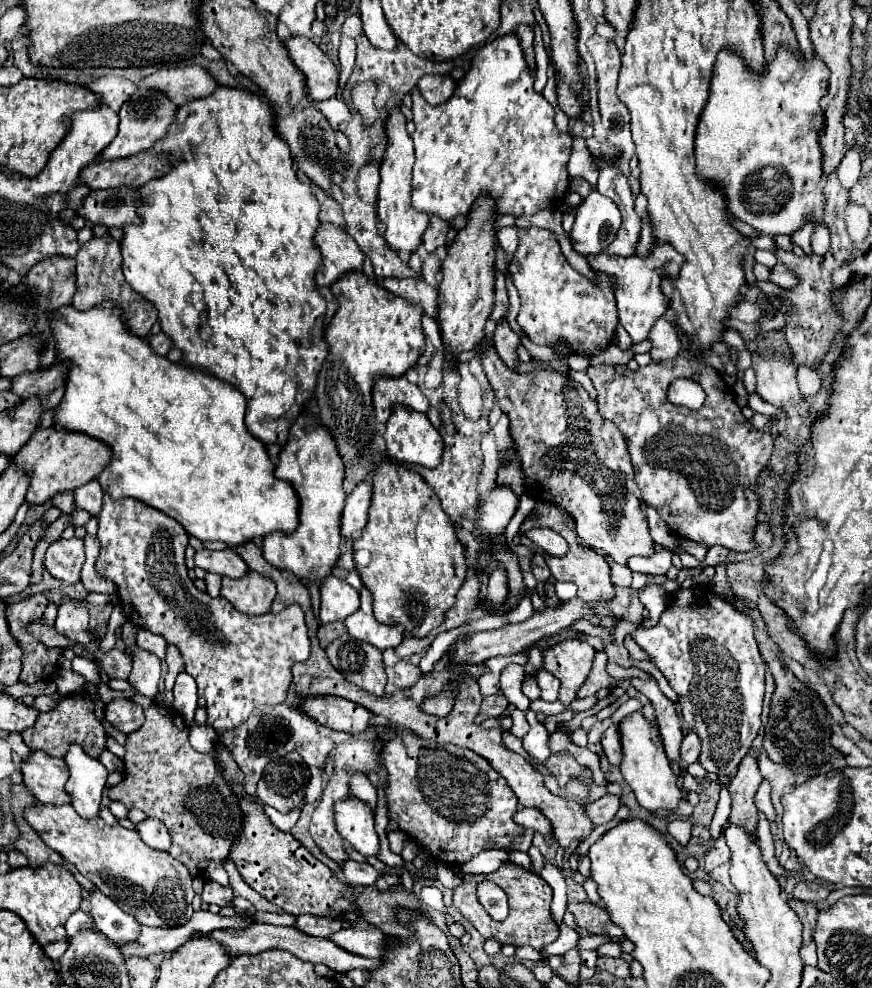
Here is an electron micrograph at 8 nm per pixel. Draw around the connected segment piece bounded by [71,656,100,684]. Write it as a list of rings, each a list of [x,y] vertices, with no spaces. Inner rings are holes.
[[[76,656],[72,661],[72,669],[85,677],[86,682],[99,684],[100,675],[97,670],[97,665],[83,657]]]

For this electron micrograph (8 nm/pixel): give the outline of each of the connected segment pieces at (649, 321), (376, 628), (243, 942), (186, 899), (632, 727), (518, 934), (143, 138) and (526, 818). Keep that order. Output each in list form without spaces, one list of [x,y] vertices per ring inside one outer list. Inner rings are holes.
[[[656,244],[648,258],[632,256],[630,260],[610,260],[610,256],[598,254],[598,256],[590,255],[586,259],[594,270],[606,272],[606,274],[616,278],[614,294],[616,294],[616,306],[618,306],[620,324],[630,334],[634,344],[646,340],[648,334],[650,334],[650,328],[654,326],[654,320],[658,316],[662,316],[666,306],[668,306],[668,300],[666,300],[666,296],[660,290],[660,278],[662,276],[674,278],[674,274],[678,274],[678,270],[680,270],[684,258],[672,246]]]
[[[366,588],[360,592],[360,610],[354,612],[354,616],[348,616],[344,624],[352,638],[374,644],[378,650],[396,648],[404,638],[402,628],[386,628],[384,624],[378,624],[372,612],[372,596]]]
[[[256,924],[254,926],[248,926],[244,930],[226,930],[226,932],[212,932],[208,934],[210,940],[216,940],[220,942],[228,954],[234,958],[238,954],[258,954],[262,950],[270,950],[270,948],[282,948],[286,952],[292,952],[294,956],[298,956],[300,960],[306,960],[306,962],[312,962],[312,964],[326,964],[330,966],[332,970],[336,972],[350,972],[354,968],[366,968],[366,970],[376,970],[376,968],[382,968],[382,960],[374,960],[374,958],[362,958],[362,956],[354,956],[354,954],[346,954],[346,950],[340,946],[336,946],[334,942],[326,940],[326,938],[312,938],[312,936],[306,936],[304,932],[300,932],[298,928],[294,926],[272,926],[272,924]]]
[[[36,804],[24,812],[24,818],[34,830],[38,830],[42,840],[52,850],[60,852],[64,860],[72,862],[82,876],[86,876],[106,896],[114,898],[114,902],[140,924],[174,928],[186,924],[192,918],[192,898],[196,892],[192,888],[192,876],[188,868],[168,852],[146,846],[136,830],[108,826],[102,818],[84,820],[70,804]]]
[[[632,712],[620,722],[620,732],[622,732],[622,750],[624,758],[620,764],[620,770],[624,774],[624,780],[636,794],[638,802],[642,808],[656,812],[656,810],[676,810],[676,806],[682,800],[682,792],[676,784],[678,776],[674,774],[670,760],[664,754],[658,730],[652,722],[648,722],[642,712]]]
[[[504,862],[504,866],[500,866],[496,872],[492,874],[478,874],[478,876],[462,876],[464,884],[460,888],[454,890],[454,906],[460,910],[460,914],[472,922],[472,926],[484,936],[484,938],[494,938],[498,940],[502,946],[510,944],[510,946],[532,946],[534,950],[538,950],[542,954],[544,946],[552,944],[558,938],[558,930],[556,930],[556,922],[552,920],[550,914],[550,904],[552,904],[552,888],[548,886],[548,882],[544,882],[538,874],[516,866],[512,862]],[[482,880],[492,880],[496,882],[508,896],[508,904],[510,904],[510,914],[506,920],[496,922],[490,918],[490,914],[484,910],[484,906],[478,902],[476,896],[476,886]]]
[[[138,88],[124,102],[122,110],[118,112],[120,130],[118,130],[118,136],[106,148],[106,152],[102,152],[102,160],[106,160],[106,158],[110,158],[110,160],[126,158],[126,156],[134,156],[142,150],[152,148],[158,140],[162,140],[168,134],[168,126],[174,122],[176,110],[178,110],[178,106],[164,92],[160,92],[156,88]]]
[[[522,808],[514,814],[514,822],[516,824],[522,824],[524,828],[532,828],[536,832],[540,832],[548,842],[550,842],[550,836],[552,836],[552,824],[550,820],[536,808]]]

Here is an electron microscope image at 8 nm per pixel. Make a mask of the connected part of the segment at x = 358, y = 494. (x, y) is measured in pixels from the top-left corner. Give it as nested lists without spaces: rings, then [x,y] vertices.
[[[372,476],[360,482],[348,496],[346,506],[342,510],[342,536],[348,538],[366,526],[370,500],[372,500]]]

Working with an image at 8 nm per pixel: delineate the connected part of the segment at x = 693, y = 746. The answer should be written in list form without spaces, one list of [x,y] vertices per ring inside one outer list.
[[[690,732],[682,742],[682,760],[686,764],[692,764],[698,760],[698,756],[700,756],[700,738],[696,732]]]

